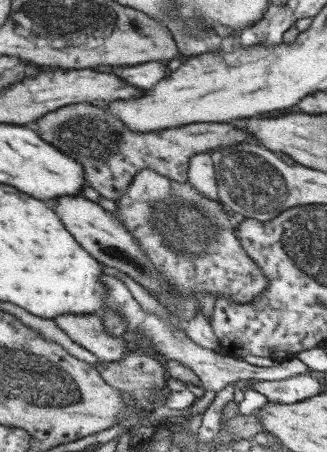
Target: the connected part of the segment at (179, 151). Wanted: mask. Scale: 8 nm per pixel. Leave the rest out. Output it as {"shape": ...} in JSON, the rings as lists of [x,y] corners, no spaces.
{"shape":[[[76,103],[56,108],[54,112],[40,116],[36,126],[42,140],[78,161],[84,169],[85,186],[93,188],[100,197],[115,204],[126,193],[139,170],[150,169],[168,181],[184,183],[188,159],[193,154],[240,142],[258,145],[254,135],[246,134],[232,124],[194,122],[154,132],[130,132],[118,118],[95,103]]]}

